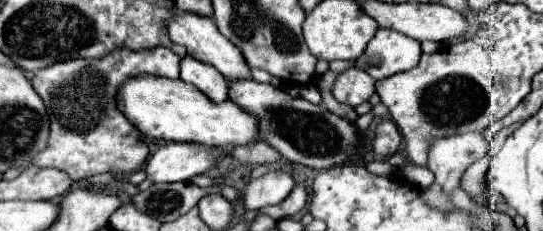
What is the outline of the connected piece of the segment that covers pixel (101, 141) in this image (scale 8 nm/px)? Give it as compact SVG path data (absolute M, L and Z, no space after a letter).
M165 47L145 51L117 49L103 59L61 61L37 71L31 83L47 107L51 135L47 149L33 159L33 165L65 171L73 181L83 181L107 171L125 173L141 169L149 149L141 141L141 133L117 111L117 87L123 85L125 77L141 73L179 79L179 61L181 59Z

